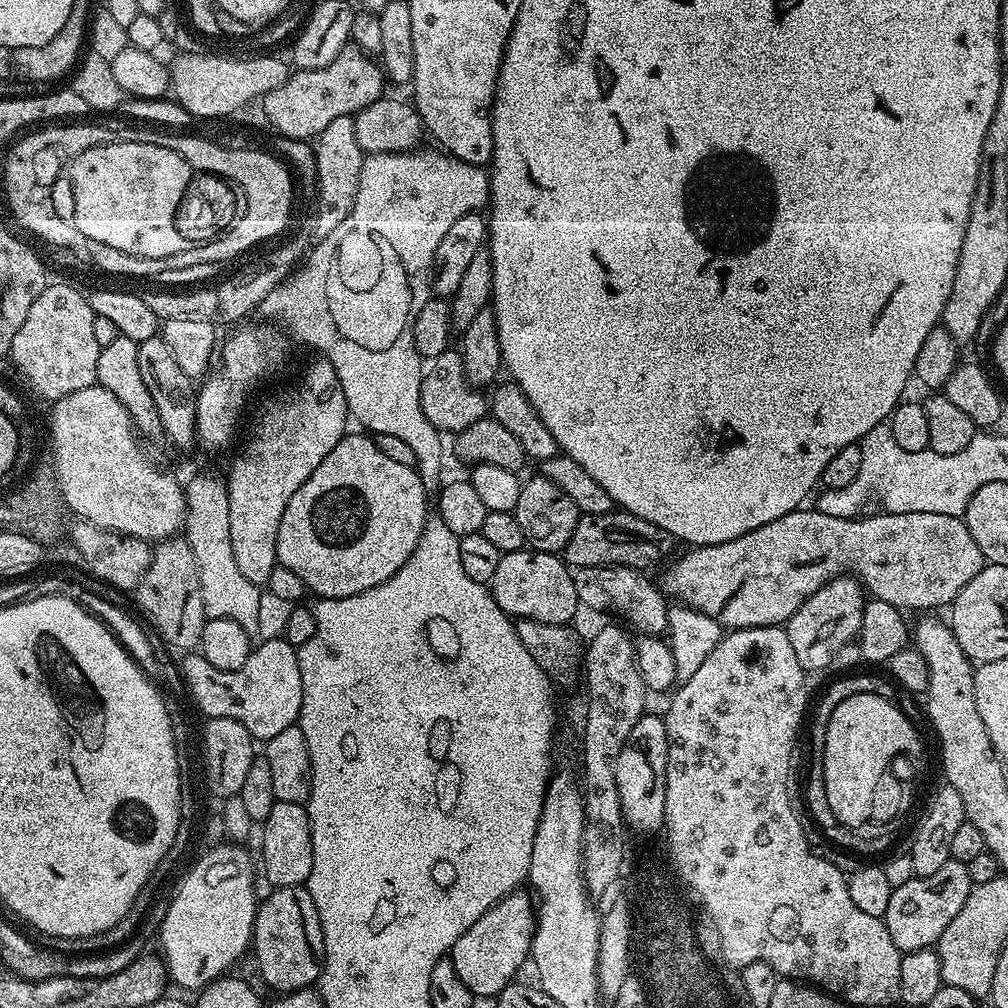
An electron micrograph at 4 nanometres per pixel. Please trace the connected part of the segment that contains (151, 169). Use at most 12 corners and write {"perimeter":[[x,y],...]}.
{"perimeter":[[117,139],[71,161],[76,228],[142,258],[184,250],[192,169]]}

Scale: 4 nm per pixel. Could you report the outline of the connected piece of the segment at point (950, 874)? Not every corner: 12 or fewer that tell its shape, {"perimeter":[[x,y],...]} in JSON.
{"perimeter":[[951,859],[893,888],[882,919],[902,954],[935,946],[972,886]]}

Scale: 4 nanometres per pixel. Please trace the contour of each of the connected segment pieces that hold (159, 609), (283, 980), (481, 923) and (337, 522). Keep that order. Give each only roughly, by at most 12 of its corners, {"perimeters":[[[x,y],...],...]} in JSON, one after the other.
{"perimeters":[[[184,538],[159,541],[134,590],[169,649],[199,649],[200,571]],[[307,887],[259,901],[251,955],[276,994],[324,970],[322,922]],[[527,891],[503,896],[450,959],[473,997],[495,998],[529,959]],[[345,434],[278,526],[276,559],[351,600],[414,554],[430,496]]]}

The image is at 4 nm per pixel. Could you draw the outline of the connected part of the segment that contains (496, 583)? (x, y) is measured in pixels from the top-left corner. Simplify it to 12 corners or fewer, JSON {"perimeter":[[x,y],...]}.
{"perimeter":[[527,546],[501,555],[490,591],[516,620],[571,625],[569,565]]}

